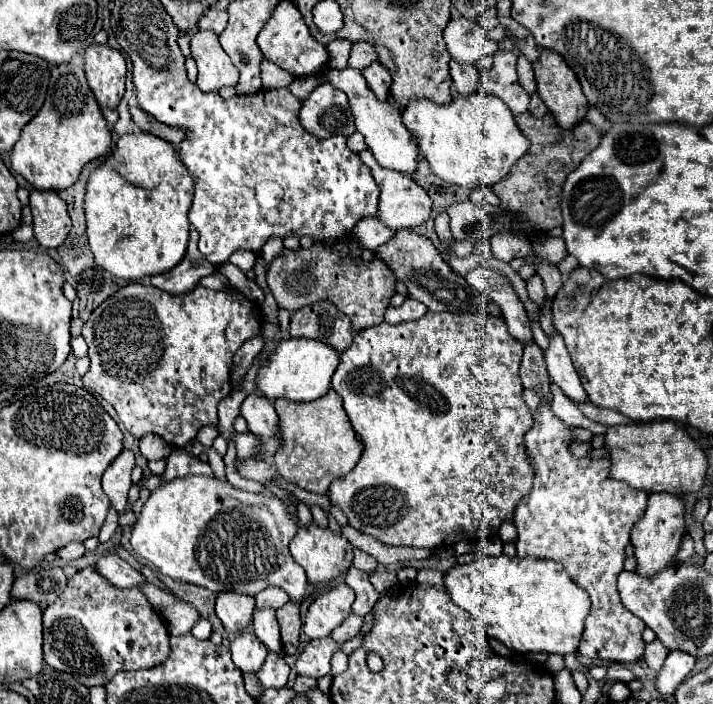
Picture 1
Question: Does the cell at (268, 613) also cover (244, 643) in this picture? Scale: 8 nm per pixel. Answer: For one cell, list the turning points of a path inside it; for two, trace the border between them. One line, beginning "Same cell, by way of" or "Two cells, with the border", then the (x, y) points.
Two cells, with the border (252, 625), (254, 633), (257, 635), (257, 638), (259, 638), (259, 640), (263, 642), (263, 644), (267, 647), (268, 651)

